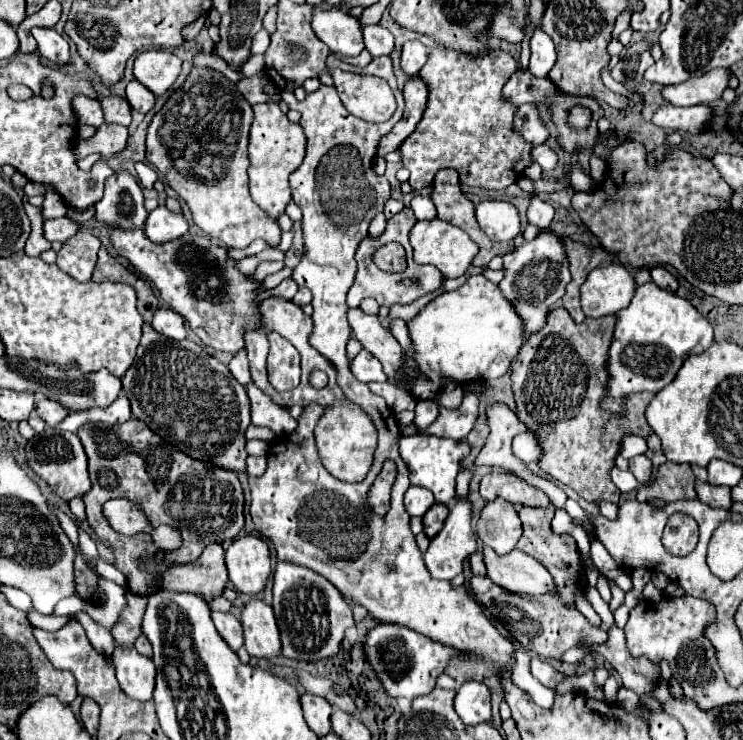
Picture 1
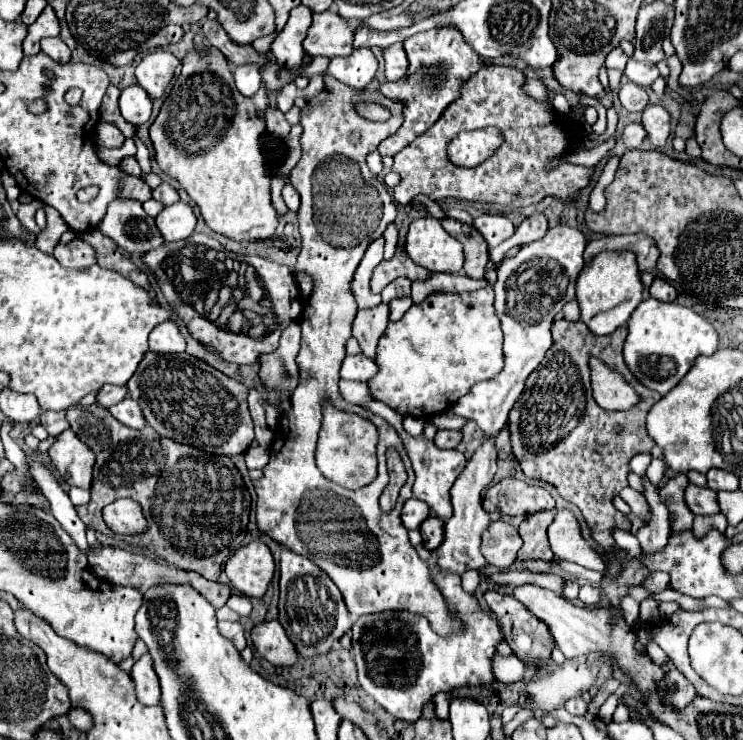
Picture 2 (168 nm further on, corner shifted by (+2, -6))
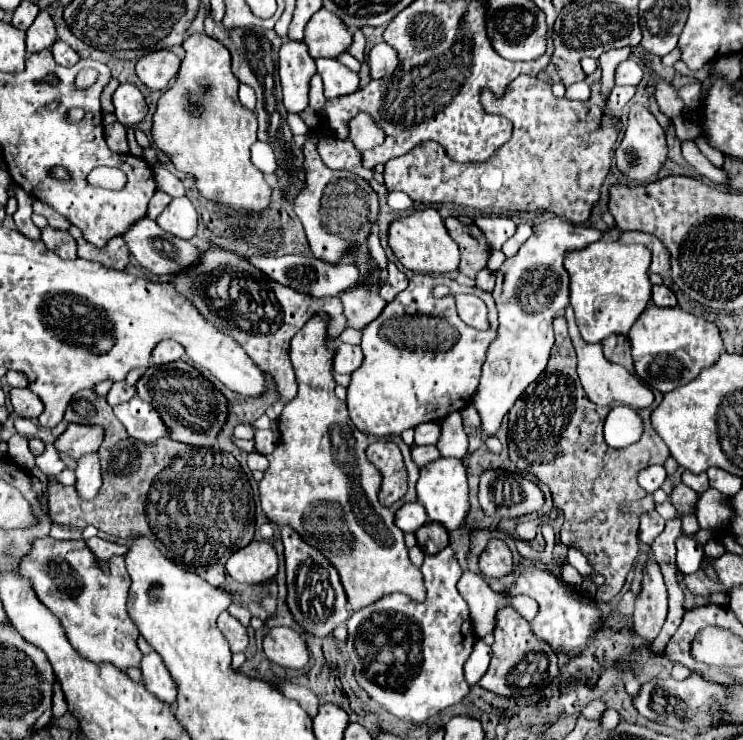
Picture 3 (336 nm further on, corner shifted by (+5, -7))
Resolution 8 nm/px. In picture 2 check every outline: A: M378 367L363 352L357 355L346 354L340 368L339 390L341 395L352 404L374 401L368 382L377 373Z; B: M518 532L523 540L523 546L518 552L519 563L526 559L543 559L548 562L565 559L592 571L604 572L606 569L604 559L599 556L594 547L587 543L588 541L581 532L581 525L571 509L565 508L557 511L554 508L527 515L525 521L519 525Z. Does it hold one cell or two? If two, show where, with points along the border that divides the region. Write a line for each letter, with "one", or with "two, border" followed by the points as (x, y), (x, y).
A: two, border (340, 379), (354, 380), (367, 382)
B: two, border (557, 511), (546, 531), (548, 543), (556, 559)

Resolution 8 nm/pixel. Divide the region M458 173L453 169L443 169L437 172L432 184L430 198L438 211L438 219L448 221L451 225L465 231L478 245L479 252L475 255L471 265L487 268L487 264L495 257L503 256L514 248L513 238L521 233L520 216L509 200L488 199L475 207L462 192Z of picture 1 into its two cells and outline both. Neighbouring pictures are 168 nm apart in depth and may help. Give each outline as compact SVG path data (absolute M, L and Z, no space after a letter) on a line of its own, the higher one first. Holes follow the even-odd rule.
M443 169L438 171L434 178L432 184L433 192L430 194L430 198L437 208L438 219L448 221L451 225L462 229L462 231L465 231L465 233L467 233L467 235L469 235L469 237L471 237L471 239L478 245L479 252L475 255L471 265L487 268L487 264L493 257L496 255L503 256L504 254L507 254L507 252L512 251L514 243L513 240L508 242L494 242L487 238L487 235L483 233L483 230L477 222L475 205L473 205L473 203L465 196L461 187L462 185L460 185L458 173L453 169Z
M488 199L476 206L476 218L490 241L512 241L521 233L520 216L509 200Z

